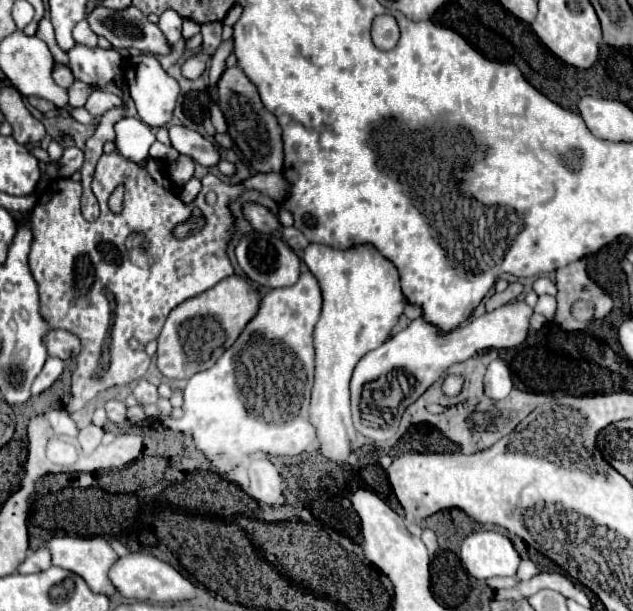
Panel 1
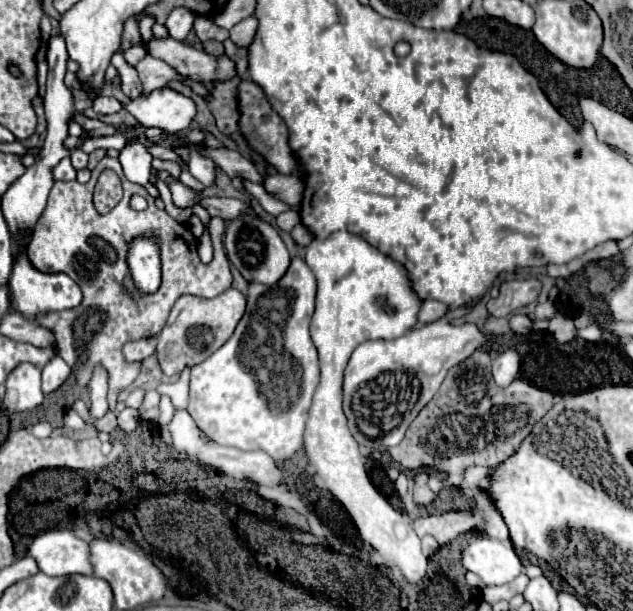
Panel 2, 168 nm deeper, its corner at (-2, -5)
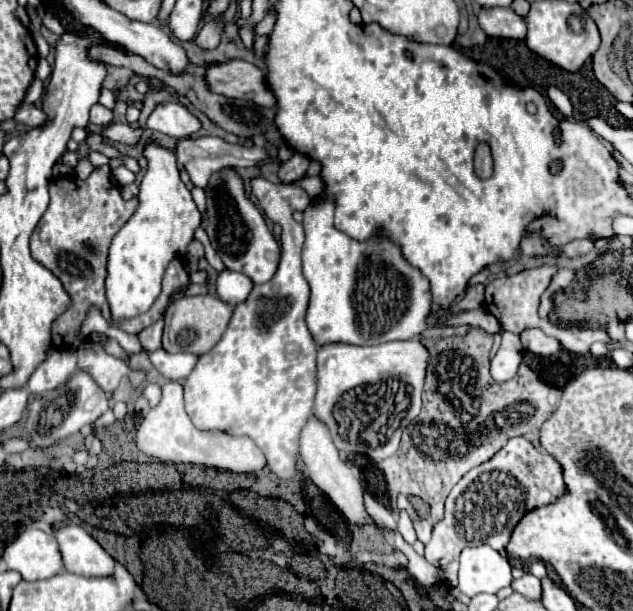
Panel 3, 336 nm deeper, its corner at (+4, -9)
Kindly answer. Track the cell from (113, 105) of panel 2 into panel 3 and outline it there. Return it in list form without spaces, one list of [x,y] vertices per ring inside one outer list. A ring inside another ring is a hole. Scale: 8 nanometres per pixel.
[[[95,104],[95,106],[91,108],[91,124],[103,128],[103,126],[111,124],[111,120],[113,120],[113,112],[107,110],[103,104]]]

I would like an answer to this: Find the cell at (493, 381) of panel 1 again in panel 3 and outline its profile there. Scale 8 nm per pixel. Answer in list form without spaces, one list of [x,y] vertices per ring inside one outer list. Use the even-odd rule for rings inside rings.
[[[503,332],[501,336],[503,336],[501,348],[495,354],[495,358],[491,360],[491,376],[495,382],[511,380],[517,374],[517,368],[521,364],[521,356],[523,356],[521,340],[517,334]]]

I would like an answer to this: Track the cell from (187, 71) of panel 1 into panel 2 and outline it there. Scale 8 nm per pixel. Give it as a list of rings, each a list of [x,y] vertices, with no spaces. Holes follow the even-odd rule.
[[[149,54],[135,66],[135,70],[143,82],[143,94],[145,96],[149,96],[157,88],[163,88],[171,80],[185,80],[181,74],[171,70],[171,66],[167,62],[157,60]]]

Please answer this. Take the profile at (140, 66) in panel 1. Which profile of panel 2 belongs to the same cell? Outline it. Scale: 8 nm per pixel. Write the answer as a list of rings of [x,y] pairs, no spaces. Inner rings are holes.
[[[159,88],[149,96],[135,98],[127,104],[127,110],[143,126],[157,126],[171,134],[189,128],[197,114],[193,100],[171,88]]]

